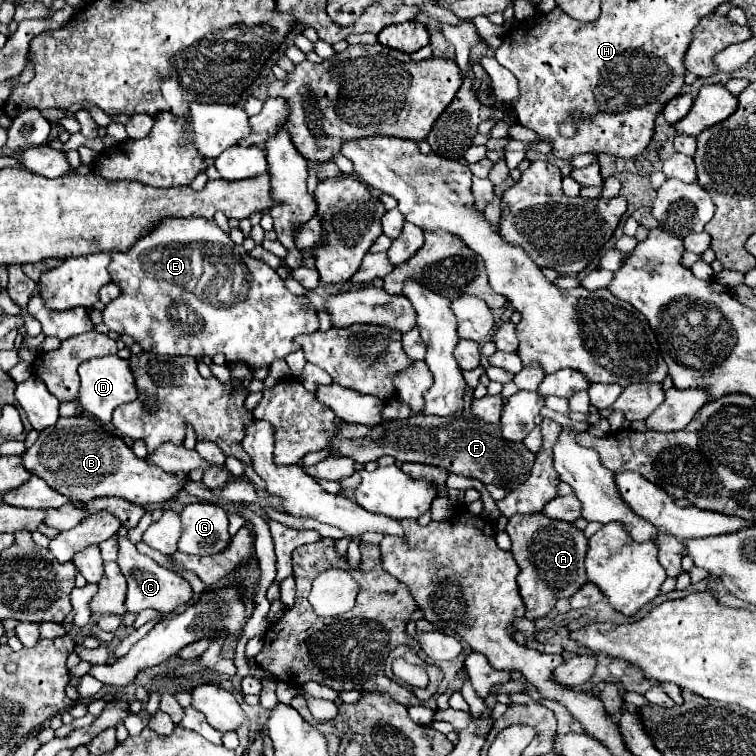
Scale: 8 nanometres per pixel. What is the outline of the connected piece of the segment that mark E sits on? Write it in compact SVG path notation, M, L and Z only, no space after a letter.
M200 217L162 221L154 231L140 237L128 251L114 251L110 257L108 273L120 287L120 295L104 307L104 325L118 335L134 337L142 351L172 357L212 357L224 353L228 363L244 361L252 369L258 369L300 349L294 339L298 335L314 333L320 327L314 305L306 297L292 295L274 269L250 257L242 245L232 243L214 221L204 221Z

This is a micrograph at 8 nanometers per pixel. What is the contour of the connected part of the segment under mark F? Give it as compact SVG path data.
M466 393L464 397L464 409L458 413L452 413L448 417L432 417L432 415L412 415L410 419L402 421L384 421L376 427L364 427L364 425L344 425L340 423L340 433L336 435L336 441L332 441L332 451L338 451L340 455L352 457L358 463L370 463L378 461L384 455L390 455L402 463L428 463L442 469L448 469L450 473L474 477L482 483L494 483L506 491L516 489L516 485L522 485L528 479L528 473L532 471L536 455L526 449L524 443L514 443L502 437L500 425L490 425L472 415L470 411L472 395Z

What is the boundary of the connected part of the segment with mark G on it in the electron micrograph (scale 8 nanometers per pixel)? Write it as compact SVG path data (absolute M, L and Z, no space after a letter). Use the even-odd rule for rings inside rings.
M190 503L182 509L182 537L178 541L178 549L190 555L216 555L222 553L230 545L228 533L228 515L220 505L212 503Z

